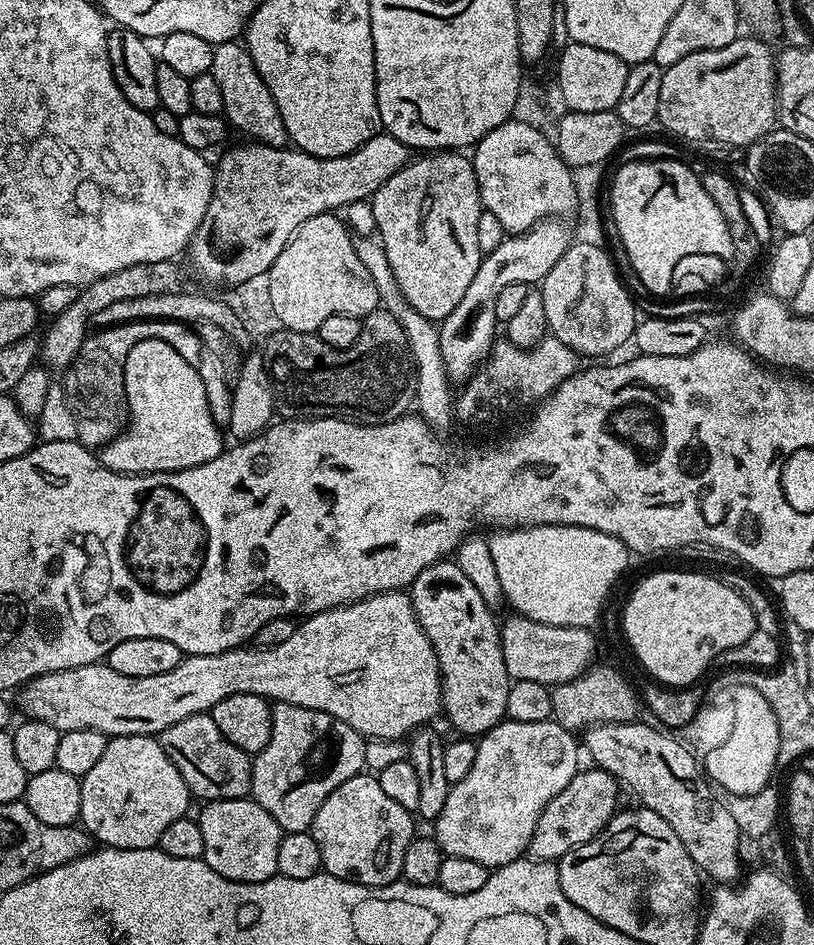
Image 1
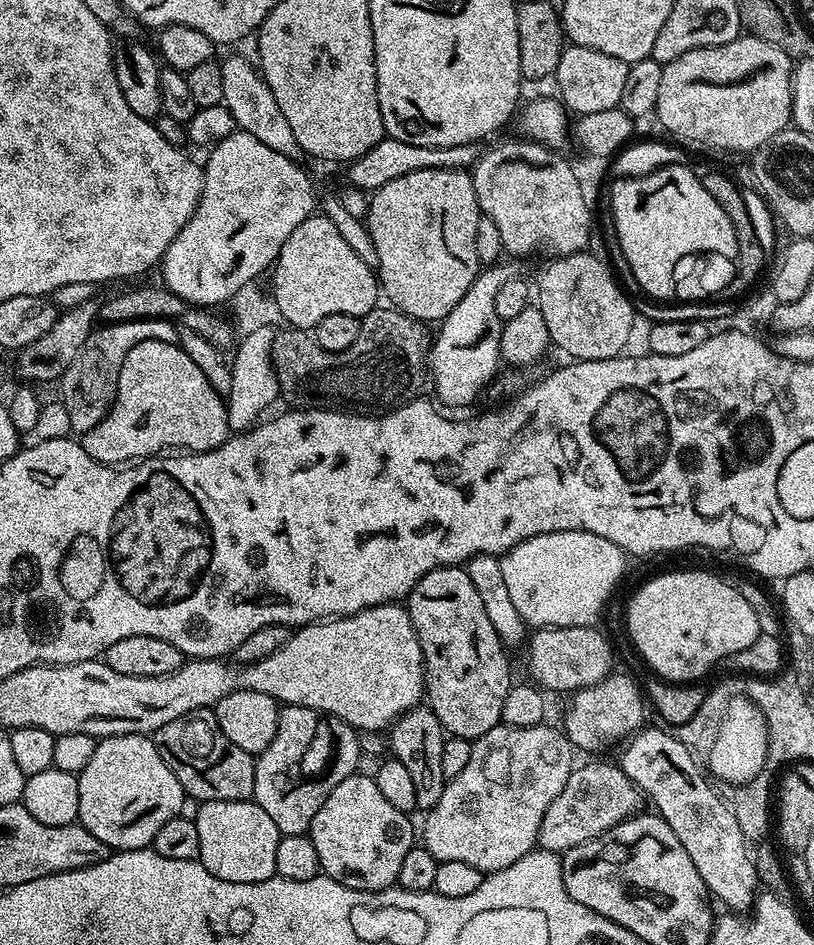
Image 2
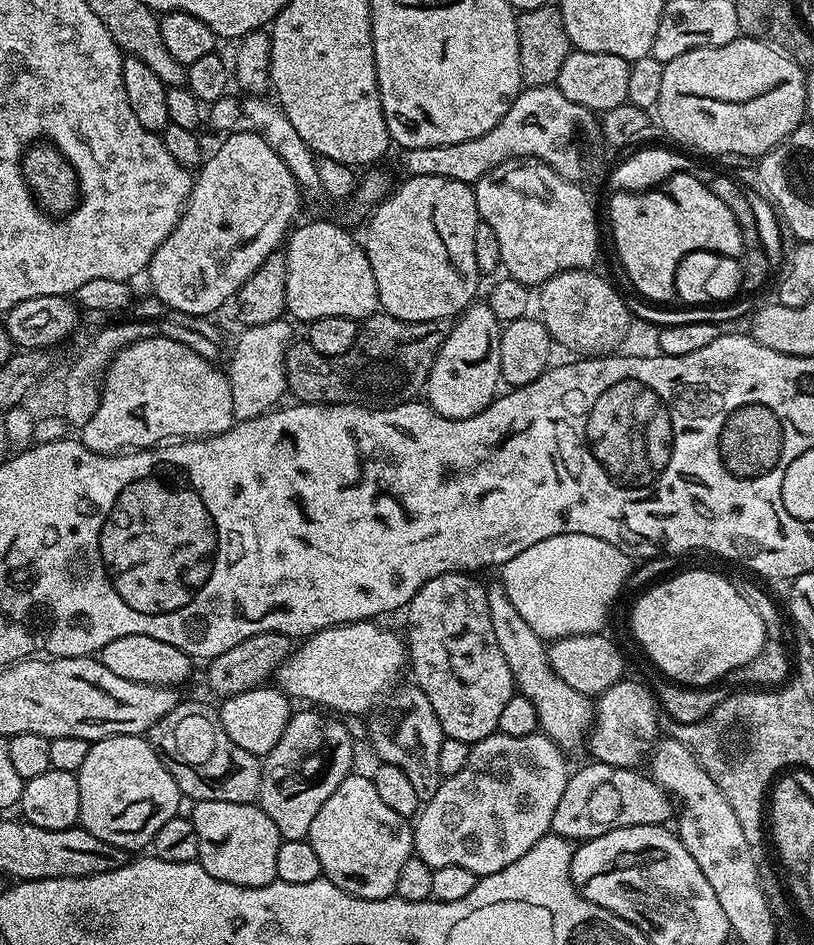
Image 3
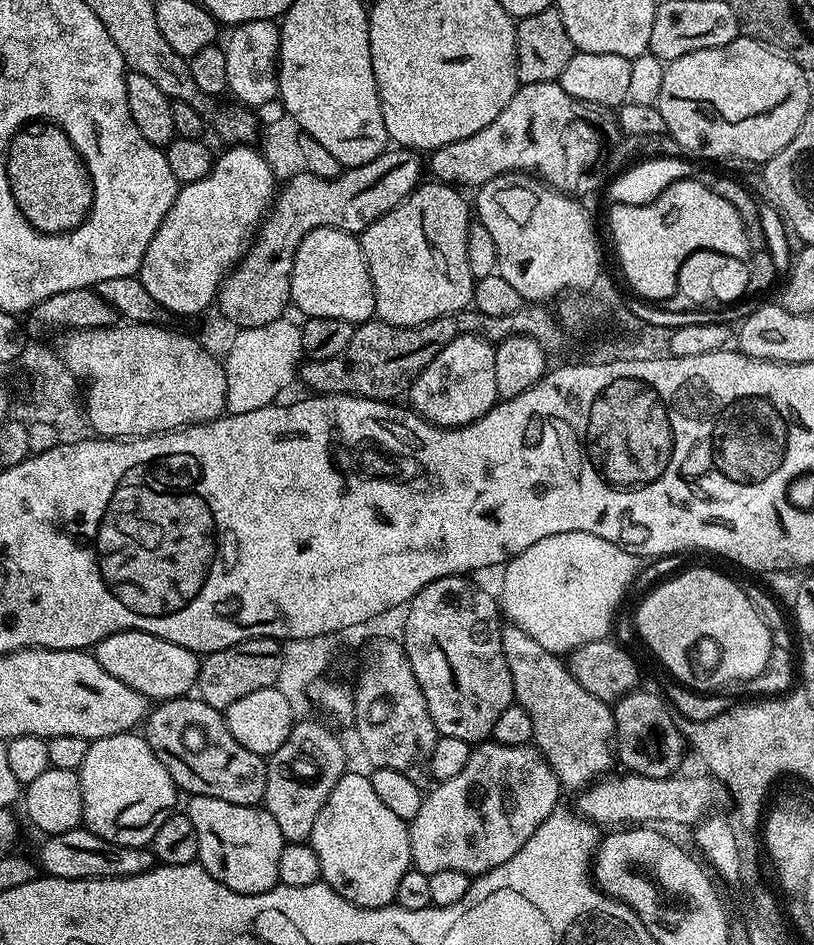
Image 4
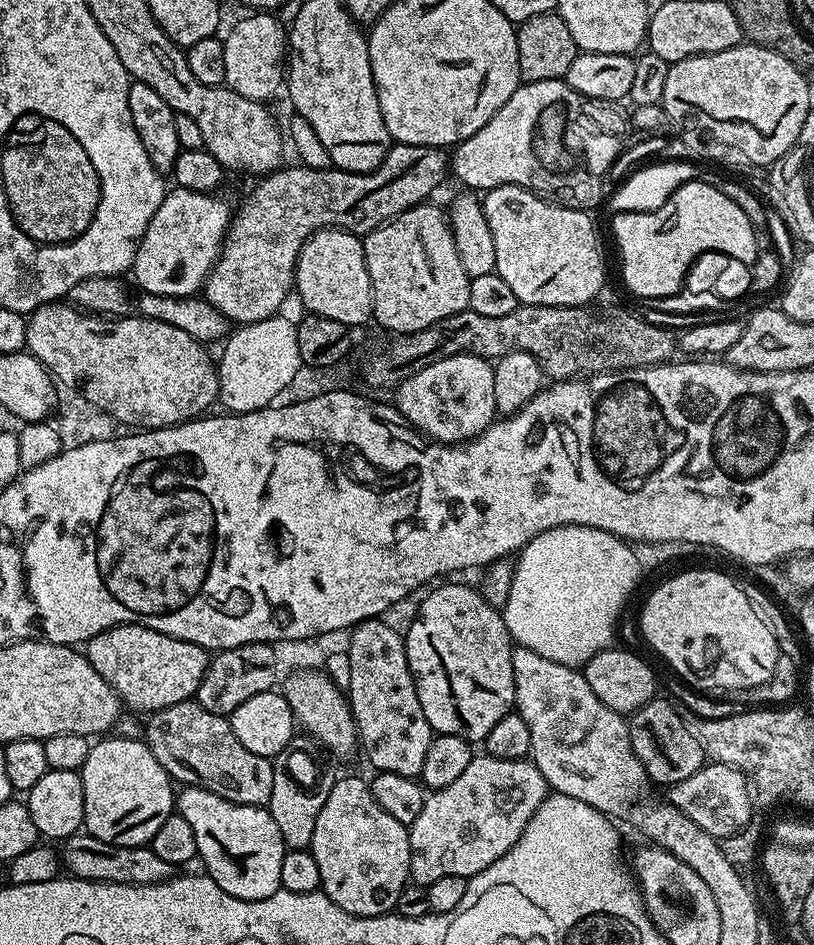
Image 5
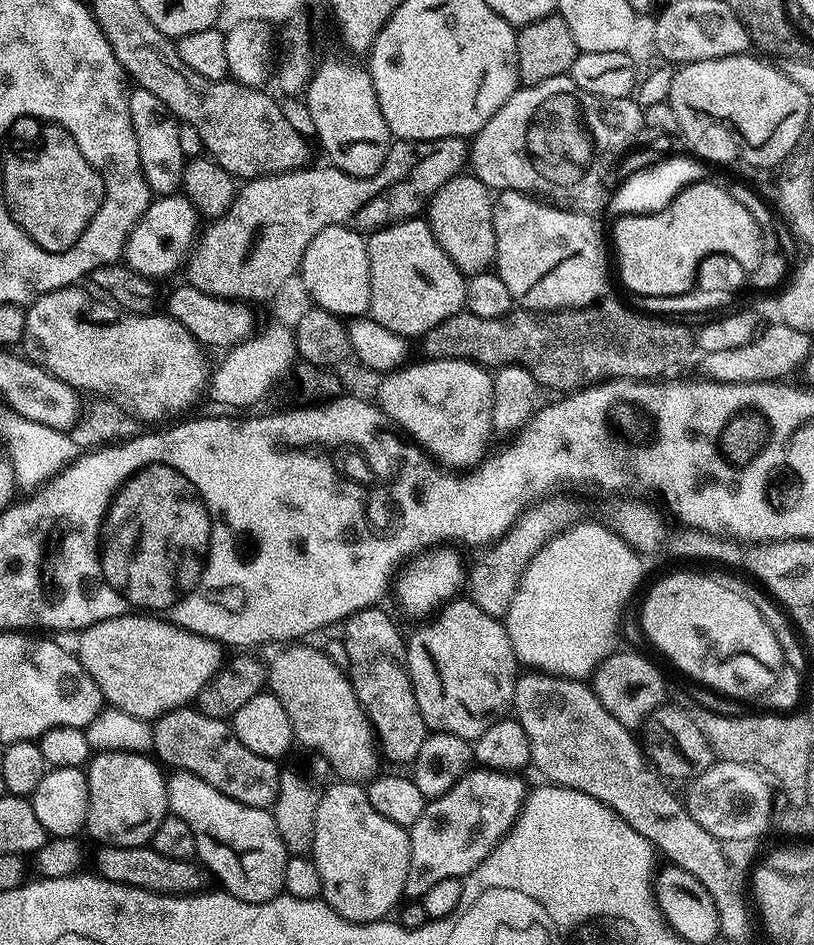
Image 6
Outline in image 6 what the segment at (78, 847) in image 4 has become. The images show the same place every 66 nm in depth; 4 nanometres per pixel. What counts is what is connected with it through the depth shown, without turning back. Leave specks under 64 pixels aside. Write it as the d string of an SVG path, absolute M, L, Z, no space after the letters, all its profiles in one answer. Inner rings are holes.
M101 844L95 850L97 852L92 856L92 864L96 868L93 869L95 875L102 877L103 880L109 880L115 884L129 884L163 896L184 896L205 887L206 872L199 863L166 858L151 846L123 848L113 844Z

